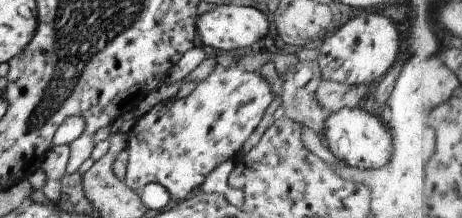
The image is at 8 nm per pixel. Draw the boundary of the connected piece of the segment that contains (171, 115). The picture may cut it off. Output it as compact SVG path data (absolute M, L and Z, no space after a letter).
M218 50L212 54L216 54L217 65L206 79L197 84L193 93L189 93L185 98L169 101L169 107L161 107L159 119L151 129L143 131L134 125L131 131L126 133L129 159L124 182L138 194L143 191L145 184L161 183L169 191L173 201L183 201L193 190L200 187L205 177L218 165L237 158L244 143L255 131L273 101L275 93L268 83L267 67L260 72L249 72L239 65L233 53Z

